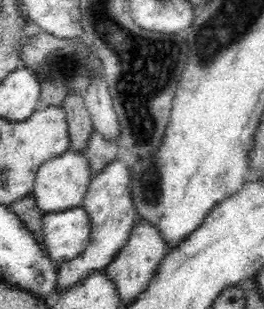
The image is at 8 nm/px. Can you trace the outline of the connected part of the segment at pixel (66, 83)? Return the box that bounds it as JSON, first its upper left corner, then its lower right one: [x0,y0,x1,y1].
[21,30,102,107]

